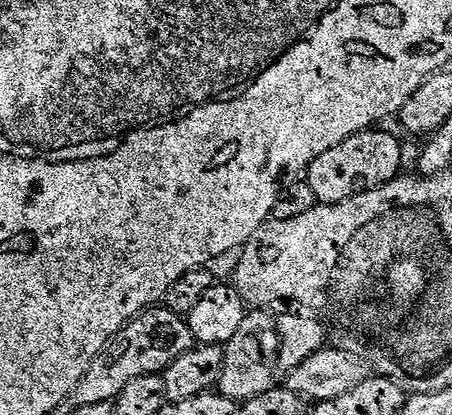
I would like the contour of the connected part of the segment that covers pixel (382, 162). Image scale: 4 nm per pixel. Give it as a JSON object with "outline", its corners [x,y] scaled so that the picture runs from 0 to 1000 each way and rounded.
{"outline":[[[841,311],[796,316],[741,349],[741,359],[723,359],[723,369],[697,378],[679,405],[684,460],[704,492],[768,484],[805,460],[845,451],[878,429],[887,402],[889,337],[865,330],[865,320]]]}

